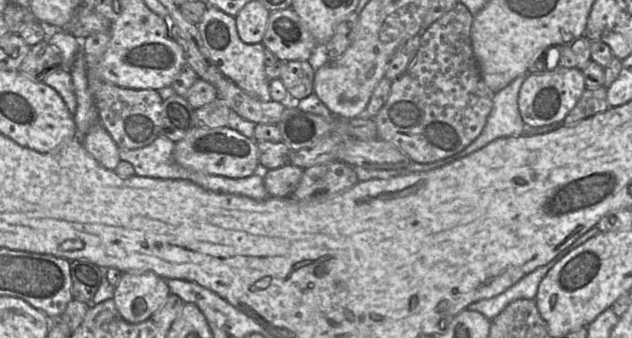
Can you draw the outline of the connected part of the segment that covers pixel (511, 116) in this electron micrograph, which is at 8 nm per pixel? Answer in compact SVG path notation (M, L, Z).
M525 72L495 94L492 110L482 132L465 149L453 155L454 161L481 149L495 139L517 137L526 133L527 126L519 111L518 98L521 86L529 75Z

